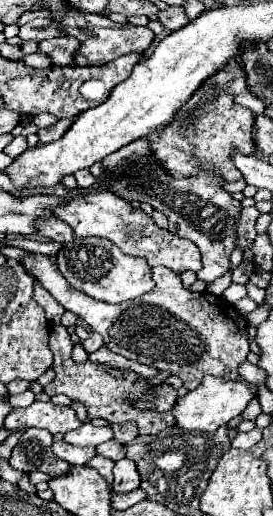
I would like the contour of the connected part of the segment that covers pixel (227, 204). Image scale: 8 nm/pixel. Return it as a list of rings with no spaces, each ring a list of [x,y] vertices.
[[[148,137],[136,139],[126,147],[120,147],[116,153],[110,153],[102,159],[102,175],[106,175],[106,183],[110,183],[110,191],[128,203],[150,203],[156,211],[164,213],[170,221],[170,231],[174,231],[182,239],[190,239],[202,253],[202,271],[198,271],[198,279],[204,283],[212,283],[220,275],[230,269],[230,253],[236,249],[236,223],[240,215],[240,201],[234,201],[230,193],[222,189],[222,175],[216,171],[200,171],[190,179],[174,179],[174,175],[166,175],[166,169],[152,159],[152,147]]]

